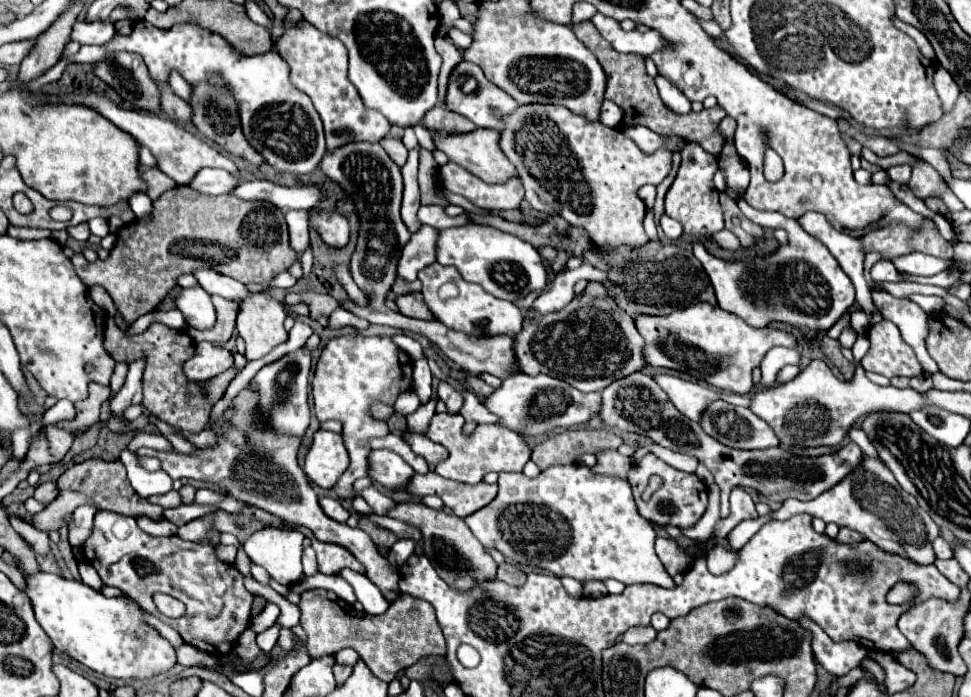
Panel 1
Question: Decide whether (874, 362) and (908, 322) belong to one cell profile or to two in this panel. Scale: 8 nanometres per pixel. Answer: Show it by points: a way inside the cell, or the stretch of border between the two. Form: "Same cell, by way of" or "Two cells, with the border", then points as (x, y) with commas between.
Two cells, with the border (882, 317), (887, 318), (887, 320), (891, 319), (899, 327), (903, 340), (915, 351), (924, 370)

